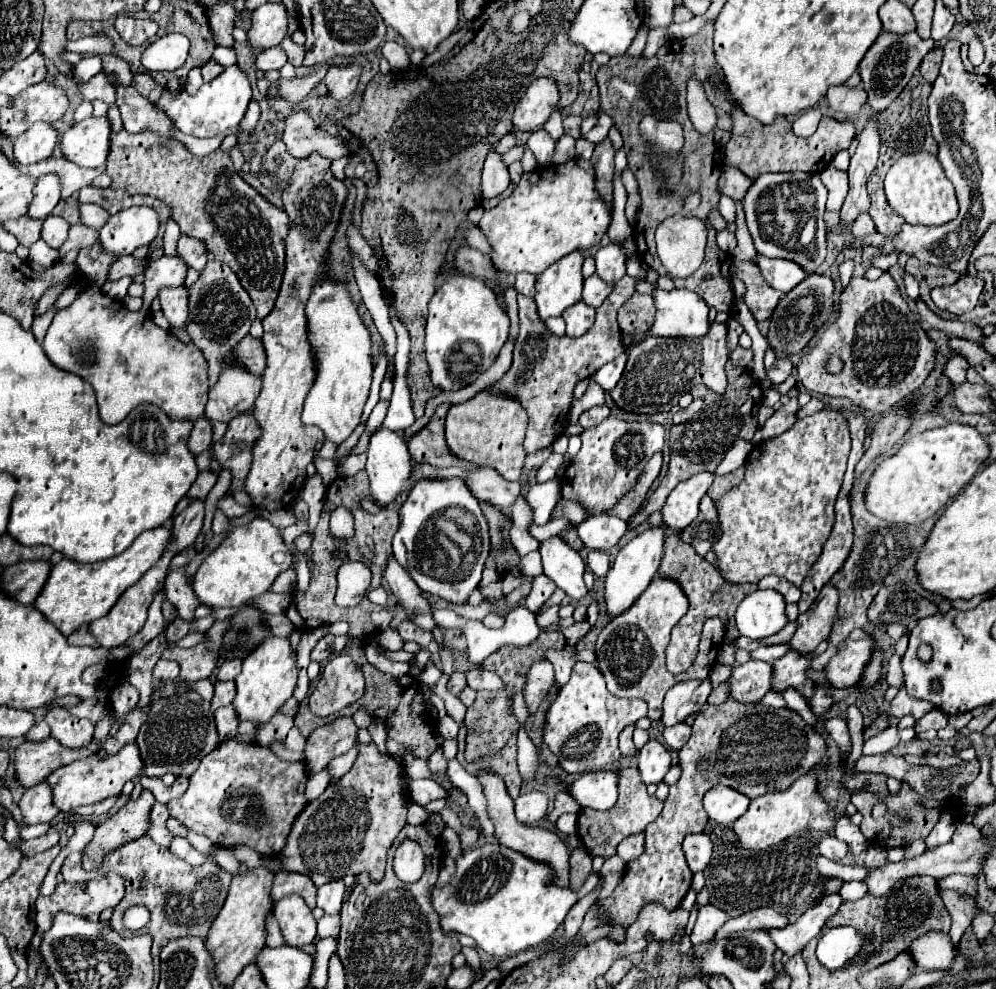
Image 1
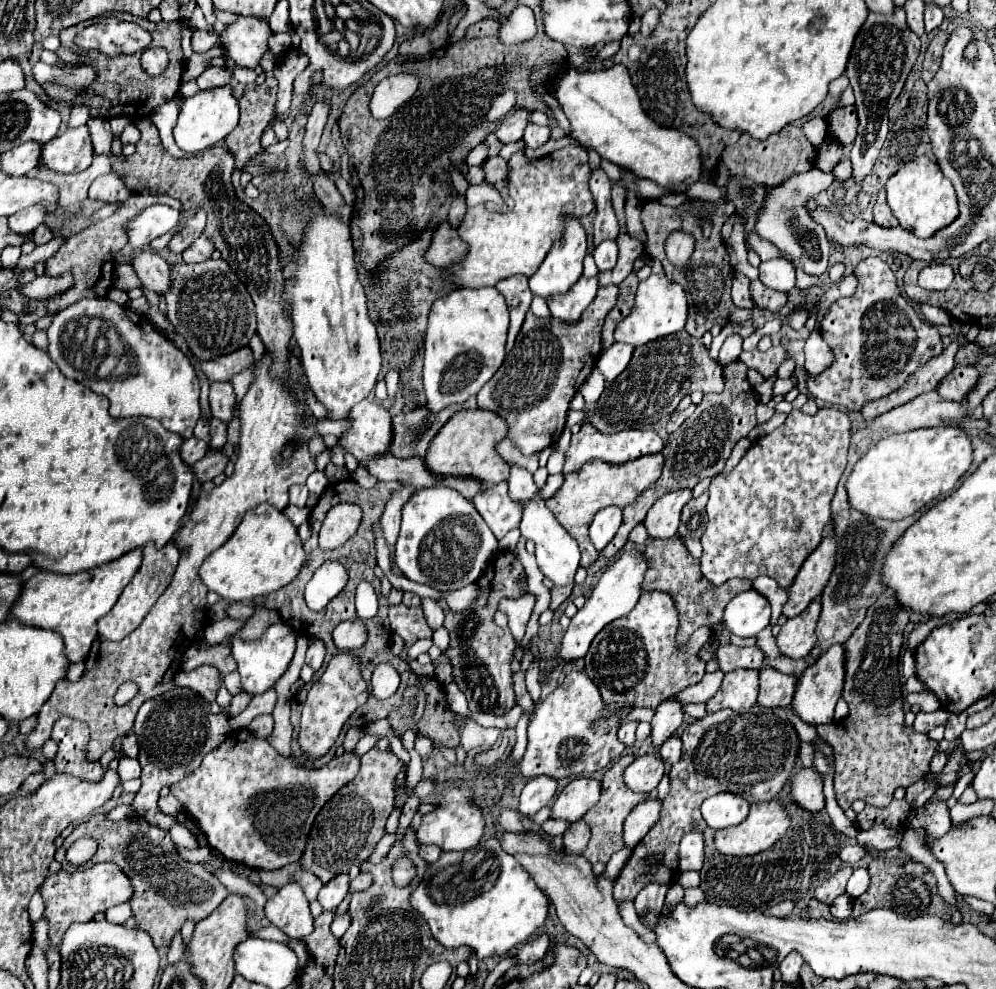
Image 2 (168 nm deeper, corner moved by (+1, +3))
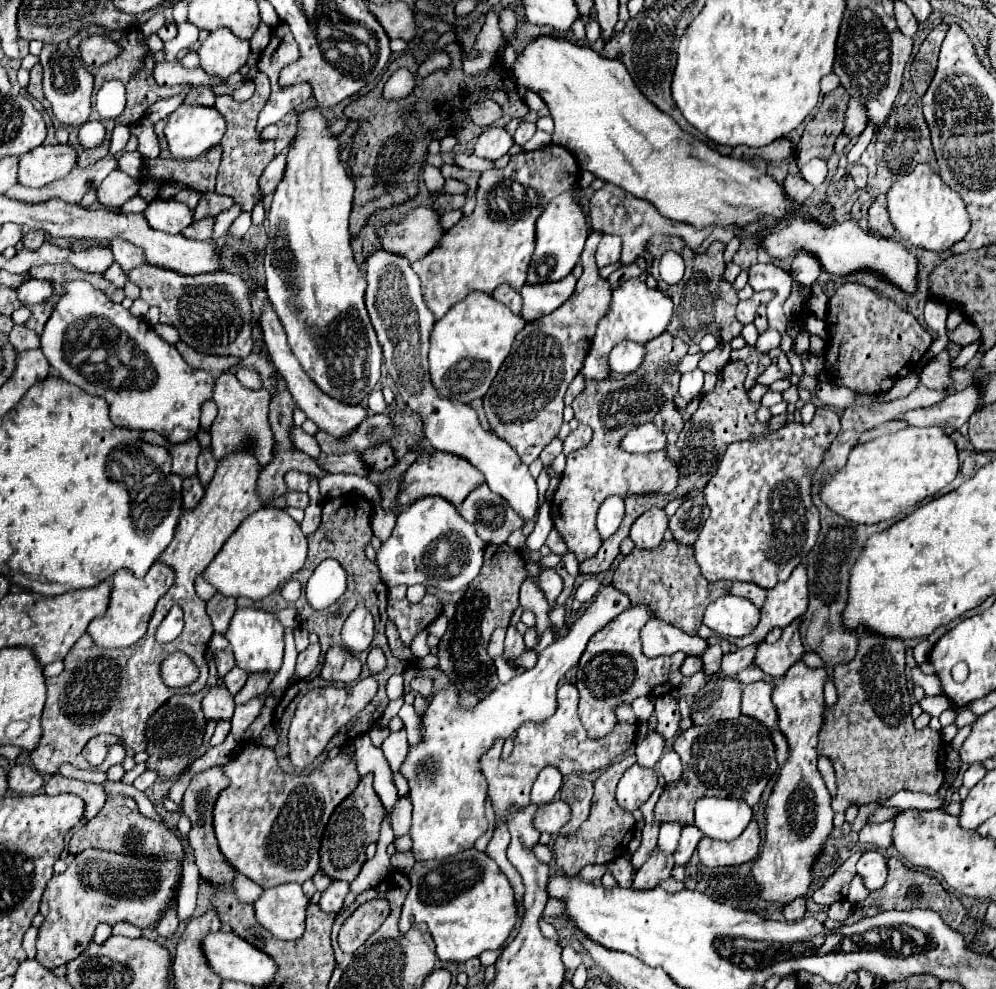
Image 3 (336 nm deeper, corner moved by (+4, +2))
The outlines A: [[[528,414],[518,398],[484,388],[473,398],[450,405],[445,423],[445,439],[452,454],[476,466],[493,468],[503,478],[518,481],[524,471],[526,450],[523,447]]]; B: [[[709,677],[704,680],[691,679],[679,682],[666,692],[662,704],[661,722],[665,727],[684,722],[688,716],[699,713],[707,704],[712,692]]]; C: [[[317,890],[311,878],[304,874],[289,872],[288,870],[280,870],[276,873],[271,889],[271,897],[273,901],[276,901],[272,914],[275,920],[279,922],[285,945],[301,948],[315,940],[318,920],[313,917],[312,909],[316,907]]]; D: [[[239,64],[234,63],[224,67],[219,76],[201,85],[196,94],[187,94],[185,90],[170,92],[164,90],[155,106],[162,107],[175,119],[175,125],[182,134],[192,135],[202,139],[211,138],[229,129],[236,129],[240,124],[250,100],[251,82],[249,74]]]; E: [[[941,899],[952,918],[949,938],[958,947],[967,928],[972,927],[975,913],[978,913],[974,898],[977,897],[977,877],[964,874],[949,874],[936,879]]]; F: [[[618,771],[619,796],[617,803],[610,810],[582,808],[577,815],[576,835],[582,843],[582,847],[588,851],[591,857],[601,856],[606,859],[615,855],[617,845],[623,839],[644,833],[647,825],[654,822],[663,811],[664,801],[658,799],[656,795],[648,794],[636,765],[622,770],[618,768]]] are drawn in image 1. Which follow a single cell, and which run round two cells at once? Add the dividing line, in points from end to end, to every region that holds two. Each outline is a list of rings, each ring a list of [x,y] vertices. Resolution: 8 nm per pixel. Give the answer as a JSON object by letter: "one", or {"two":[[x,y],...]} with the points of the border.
{"A":"one","B":"one","C":{"two":[[276,901],[286,895],[295,893],[300,895],[311,909]]},"D":"one","E":{"two":[[940,890],[945,888],[956,889],[973,899]]},"F":"one"}

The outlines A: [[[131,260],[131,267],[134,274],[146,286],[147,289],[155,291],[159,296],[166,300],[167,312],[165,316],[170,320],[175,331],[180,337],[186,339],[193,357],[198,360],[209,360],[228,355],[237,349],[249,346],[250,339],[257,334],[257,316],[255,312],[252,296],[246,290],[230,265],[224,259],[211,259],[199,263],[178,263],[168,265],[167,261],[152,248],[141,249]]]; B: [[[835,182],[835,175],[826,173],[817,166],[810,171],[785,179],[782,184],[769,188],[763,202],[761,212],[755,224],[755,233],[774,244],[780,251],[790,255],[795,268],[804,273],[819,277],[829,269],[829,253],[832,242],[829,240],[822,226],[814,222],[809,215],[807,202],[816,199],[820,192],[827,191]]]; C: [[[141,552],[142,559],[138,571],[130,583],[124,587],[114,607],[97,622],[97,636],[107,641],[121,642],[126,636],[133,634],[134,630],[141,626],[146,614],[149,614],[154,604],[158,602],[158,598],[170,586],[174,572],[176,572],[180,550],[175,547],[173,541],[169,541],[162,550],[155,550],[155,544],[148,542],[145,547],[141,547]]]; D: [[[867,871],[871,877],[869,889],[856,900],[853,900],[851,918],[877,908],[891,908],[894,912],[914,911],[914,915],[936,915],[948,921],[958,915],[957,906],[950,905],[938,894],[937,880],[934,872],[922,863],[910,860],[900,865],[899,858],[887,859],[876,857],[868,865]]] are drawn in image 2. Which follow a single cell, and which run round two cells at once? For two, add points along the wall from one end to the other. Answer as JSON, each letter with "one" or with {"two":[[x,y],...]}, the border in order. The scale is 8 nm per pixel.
{"A":{"two":[[170,267],[170,284],[163,292],[163,295]]},"B":"one","C":"one","D":"one"}

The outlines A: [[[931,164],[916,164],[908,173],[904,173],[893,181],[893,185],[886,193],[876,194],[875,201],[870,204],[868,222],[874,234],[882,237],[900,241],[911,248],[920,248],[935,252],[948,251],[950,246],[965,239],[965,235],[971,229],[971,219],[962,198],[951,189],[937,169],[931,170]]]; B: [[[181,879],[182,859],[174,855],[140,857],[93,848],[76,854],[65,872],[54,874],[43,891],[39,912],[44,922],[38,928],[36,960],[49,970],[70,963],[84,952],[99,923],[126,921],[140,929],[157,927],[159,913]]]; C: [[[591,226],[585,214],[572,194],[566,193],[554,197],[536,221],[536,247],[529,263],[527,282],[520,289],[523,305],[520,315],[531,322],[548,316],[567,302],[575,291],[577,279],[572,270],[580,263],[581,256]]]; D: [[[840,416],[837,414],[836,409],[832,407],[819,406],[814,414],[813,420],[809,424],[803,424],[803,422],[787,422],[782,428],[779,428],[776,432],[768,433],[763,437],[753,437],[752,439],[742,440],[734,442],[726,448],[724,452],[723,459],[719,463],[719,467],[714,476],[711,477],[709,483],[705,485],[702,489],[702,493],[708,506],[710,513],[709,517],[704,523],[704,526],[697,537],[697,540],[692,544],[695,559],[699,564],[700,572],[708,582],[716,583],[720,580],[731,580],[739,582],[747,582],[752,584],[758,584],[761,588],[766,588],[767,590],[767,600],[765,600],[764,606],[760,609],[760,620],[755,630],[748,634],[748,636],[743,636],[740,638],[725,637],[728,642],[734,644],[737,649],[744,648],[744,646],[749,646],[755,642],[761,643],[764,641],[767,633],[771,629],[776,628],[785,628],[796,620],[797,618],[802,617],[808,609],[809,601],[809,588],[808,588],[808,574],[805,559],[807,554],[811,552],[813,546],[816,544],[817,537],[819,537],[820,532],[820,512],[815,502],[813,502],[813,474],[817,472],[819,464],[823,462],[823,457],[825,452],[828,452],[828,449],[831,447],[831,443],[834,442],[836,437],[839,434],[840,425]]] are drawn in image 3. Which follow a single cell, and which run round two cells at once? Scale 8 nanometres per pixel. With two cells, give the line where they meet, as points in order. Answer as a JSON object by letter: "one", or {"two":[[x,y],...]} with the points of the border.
{"A":{"two":[[886,193],[886,210],[894,228],[895,237]]},"B":"one","C":{"two":[[570,274],[555,281],[526,283]]},"D":{"two":[[804,562],[796,566],[784,581],[767,590]]}}

